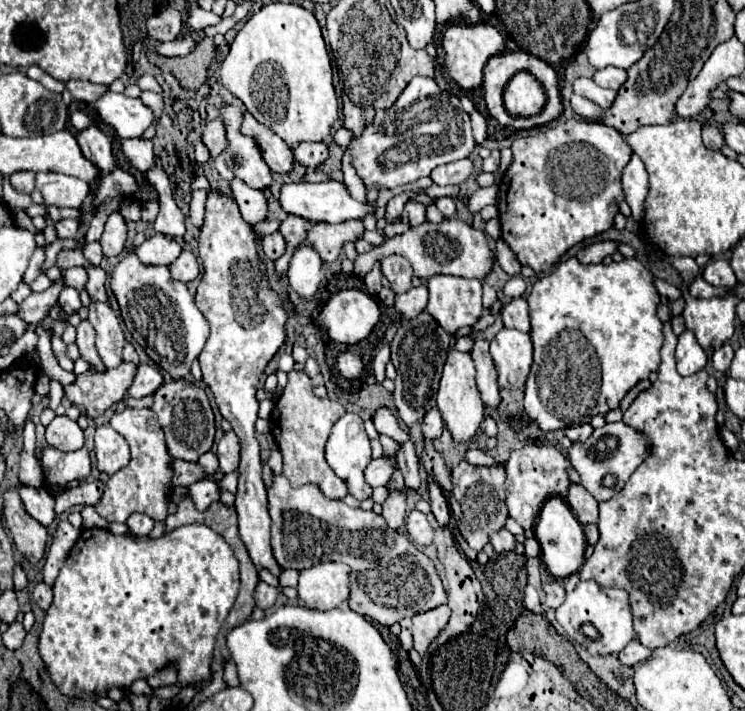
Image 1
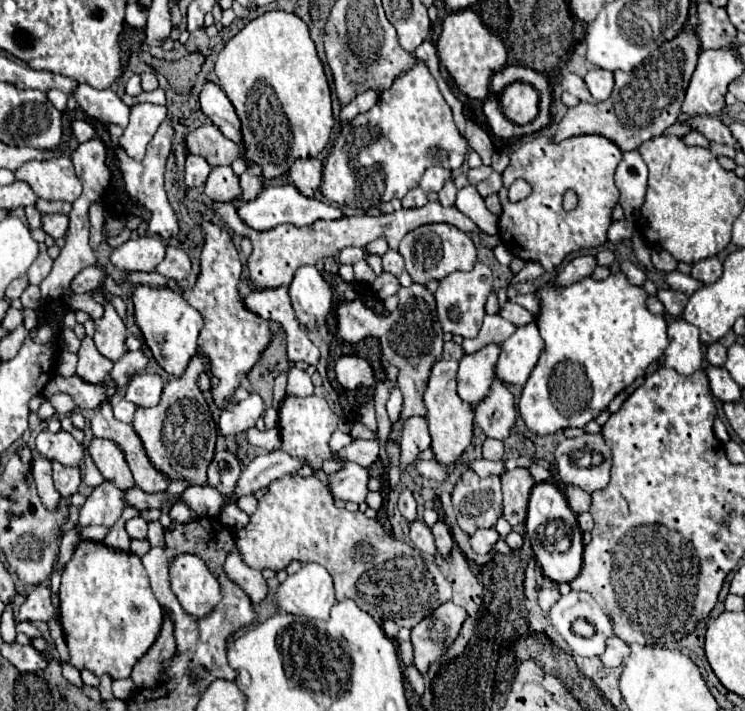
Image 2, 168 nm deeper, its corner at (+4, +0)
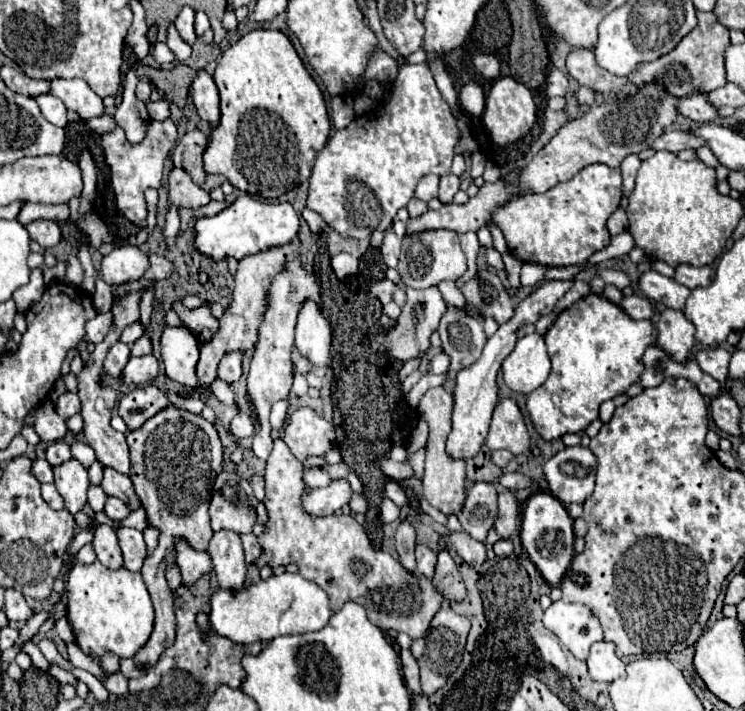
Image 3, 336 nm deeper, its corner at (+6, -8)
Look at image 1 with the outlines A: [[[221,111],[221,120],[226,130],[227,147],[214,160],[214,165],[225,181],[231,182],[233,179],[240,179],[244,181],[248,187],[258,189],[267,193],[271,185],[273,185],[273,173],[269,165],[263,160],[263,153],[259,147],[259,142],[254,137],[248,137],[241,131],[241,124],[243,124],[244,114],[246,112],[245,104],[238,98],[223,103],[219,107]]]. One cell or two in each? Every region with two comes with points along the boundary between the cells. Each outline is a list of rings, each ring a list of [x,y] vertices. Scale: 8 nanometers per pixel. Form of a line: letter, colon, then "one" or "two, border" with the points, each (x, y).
A: one

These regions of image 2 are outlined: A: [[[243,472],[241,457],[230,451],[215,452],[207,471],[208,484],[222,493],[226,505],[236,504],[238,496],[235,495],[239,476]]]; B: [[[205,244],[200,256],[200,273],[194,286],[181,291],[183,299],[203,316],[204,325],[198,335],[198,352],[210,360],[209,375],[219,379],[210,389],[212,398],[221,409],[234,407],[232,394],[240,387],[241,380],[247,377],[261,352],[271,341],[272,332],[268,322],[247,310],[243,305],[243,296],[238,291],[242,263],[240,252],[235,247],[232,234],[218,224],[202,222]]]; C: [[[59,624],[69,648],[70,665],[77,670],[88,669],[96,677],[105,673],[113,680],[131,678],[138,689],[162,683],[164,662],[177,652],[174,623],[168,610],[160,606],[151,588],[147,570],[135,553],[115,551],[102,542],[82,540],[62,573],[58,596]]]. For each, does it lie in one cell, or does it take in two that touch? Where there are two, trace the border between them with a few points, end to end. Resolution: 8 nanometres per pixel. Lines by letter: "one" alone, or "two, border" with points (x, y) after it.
A: one
B: one
C: two, border (164, 610), (158, 634), (132, 666), (130, 677)

